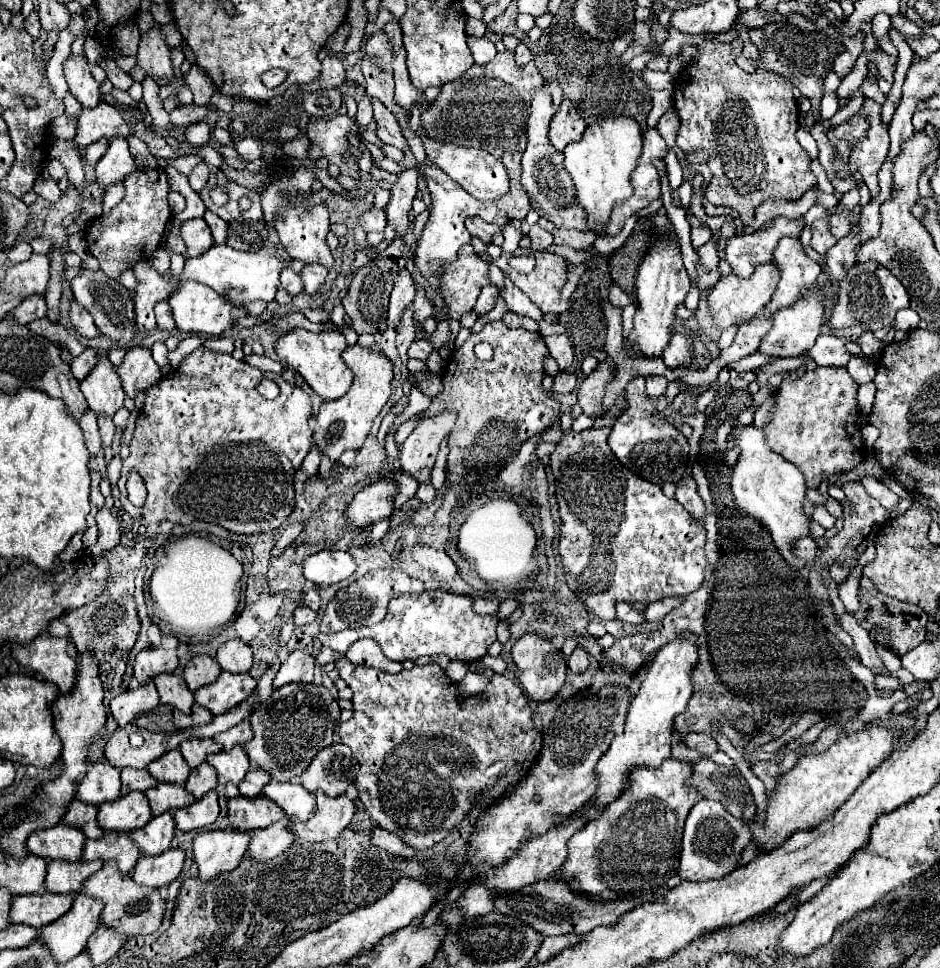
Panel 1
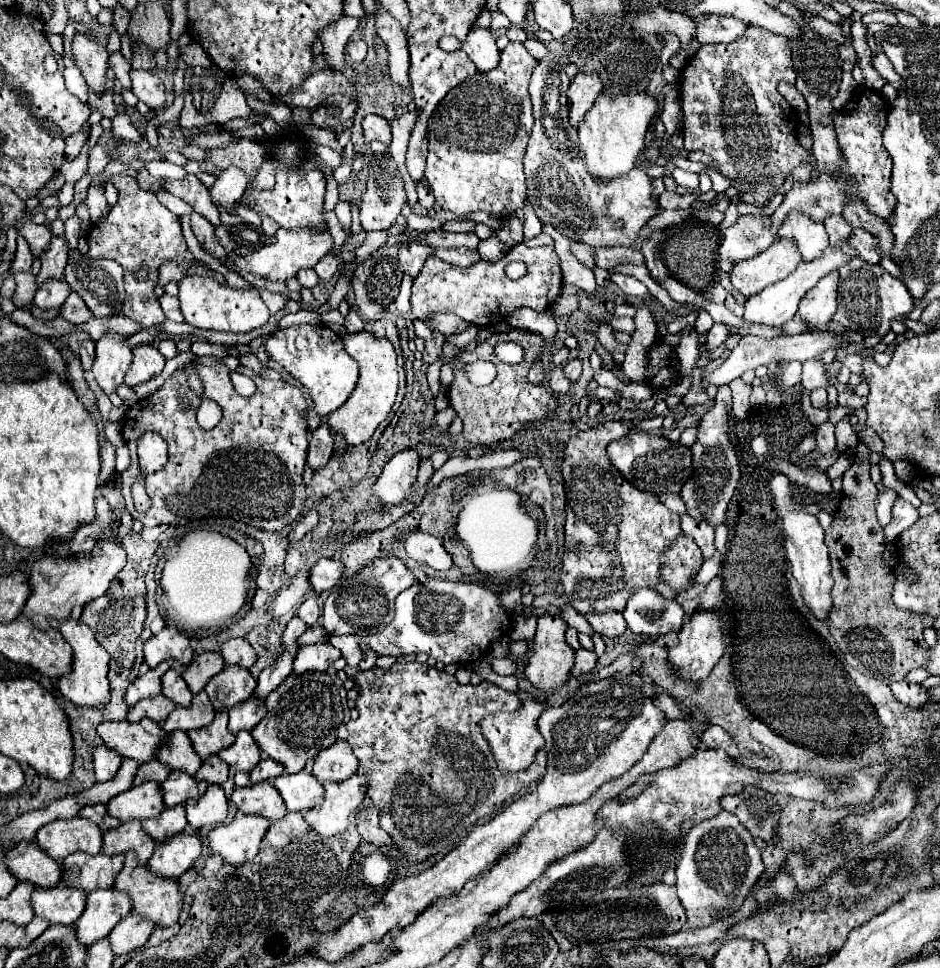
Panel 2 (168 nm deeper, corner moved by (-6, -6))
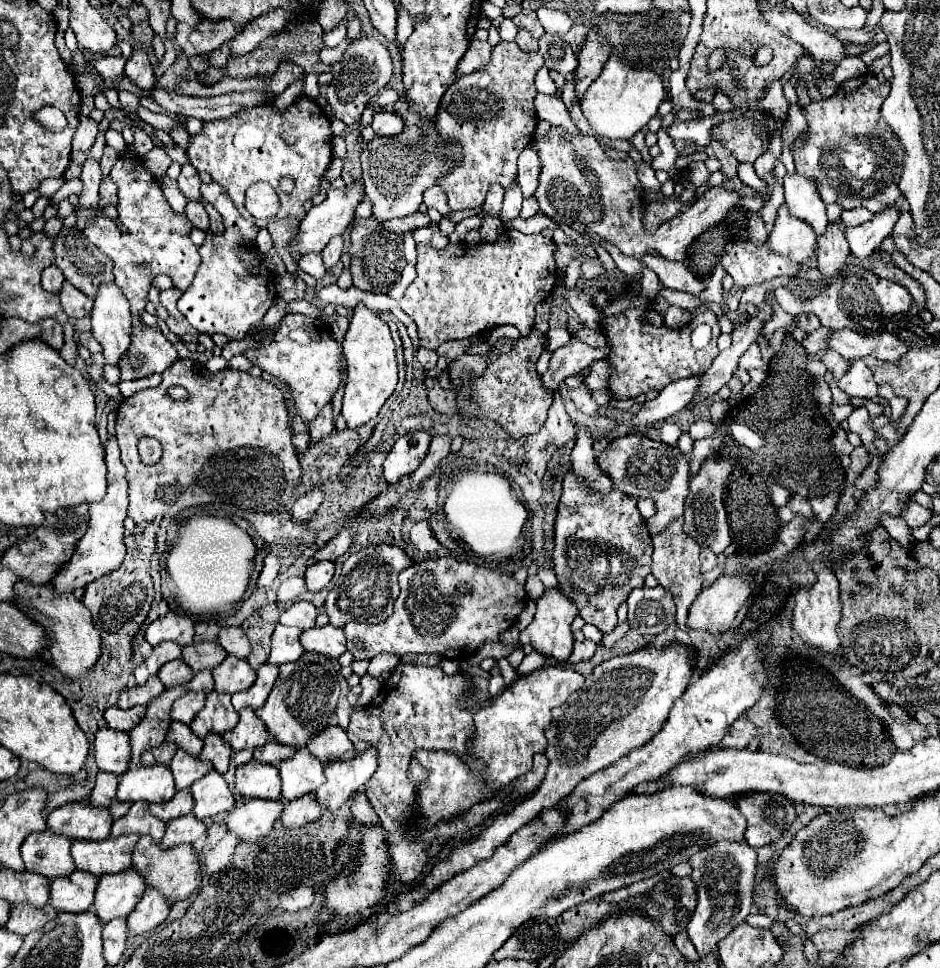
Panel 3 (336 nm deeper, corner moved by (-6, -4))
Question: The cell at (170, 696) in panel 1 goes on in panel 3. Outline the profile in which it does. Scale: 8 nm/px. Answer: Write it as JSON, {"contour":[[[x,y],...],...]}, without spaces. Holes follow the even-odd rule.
{"contour":[[[179,658],[179,660],[173,660],[173,662],[167,662],[157,678],[165,684],[165,688],[173,688],[173,686],[179,686],[179,684],[185,684],[187,680],[191,680],[193,676],[193,670]]]}

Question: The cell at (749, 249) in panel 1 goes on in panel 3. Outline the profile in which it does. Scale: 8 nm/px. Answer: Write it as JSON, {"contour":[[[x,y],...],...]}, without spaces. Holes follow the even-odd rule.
{"contour":[[[863,74],[851,80],[845,80],[839,90],[823,100],[823,102],[811,102],[803,108],[803,116],[809,122],[809,138],[803,140],[803,144],[793,152],[797,174],[809,176],[815,180],[819,188],[819,196],[825,204],[839,204],[843,210],[855,210],[855,208],[867,208],[873,214],[883,212],[883,208],[889,208],[899,202],[899,176],[903,166],[903,150],[899,146],[899,140],[889,130],[885,120],[881,118],[881,104],[889,94],[889,82],[879,82],[873,74]]]}

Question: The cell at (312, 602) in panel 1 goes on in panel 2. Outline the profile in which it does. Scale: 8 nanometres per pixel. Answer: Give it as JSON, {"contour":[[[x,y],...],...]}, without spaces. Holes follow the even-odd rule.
{"contour":[[[309,596],[309,598],[297,608],[297,618],[301,618],[307,626],[317,624],[317,618],[319,618],[319,606],[317,606],[317,602],[315,602],[313,596]]]}

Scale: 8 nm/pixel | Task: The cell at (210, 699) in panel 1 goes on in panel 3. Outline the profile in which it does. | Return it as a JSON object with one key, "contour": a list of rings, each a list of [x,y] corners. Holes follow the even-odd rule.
{"contour":[[[227,656],[215,670],[215,692],[219,694],[235,694],[251,688],[255,682],[255,670],[247,664],[247,660],[237,660],[235,656]]]}

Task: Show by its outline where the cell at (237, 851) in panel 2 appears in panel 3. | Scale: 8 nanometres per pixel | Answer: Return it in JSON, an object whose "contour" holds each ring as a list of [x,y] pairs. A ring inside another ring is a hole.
{"contour":[[[245,800],[243,806],[233,808],[225,814],[225,826],[229,832],[237,834],[241,842],[255,842],[271,832],[273,822],[281,816],[281,800]]]}

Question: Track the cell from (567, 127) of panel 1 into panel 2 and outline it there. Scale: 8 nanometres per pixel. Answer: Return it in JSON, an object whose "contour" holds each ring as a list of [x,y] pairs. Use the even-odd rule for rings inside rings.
{"contour":[[[577,74],[571,80],[571,86],[567,90],[569,94],[569,118],[571,124],[577,128],[577,122],[583,120],[585,112],[591,110],[595,98],[601,94],[603,90],[603,82],[599,80],[597,74]]]}

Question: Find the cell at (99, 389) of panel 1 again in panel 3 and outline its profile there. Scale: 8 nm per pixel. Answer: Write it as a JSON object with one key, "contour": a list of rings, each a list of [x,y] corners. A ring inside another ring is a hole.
{"contour":[[[113,282],[99,288],[99,296],[91,310],[91,324],[91,332],[103,348],[105,364],[117,366],[131,344],[131,316],[129,302]]]}

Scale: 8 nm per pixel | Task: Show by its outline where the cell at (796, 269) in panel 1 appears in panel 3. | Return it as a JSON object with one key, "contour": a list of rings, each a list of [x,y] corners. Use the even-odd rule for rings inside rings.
{"contour":[[[793,174],[785,176],[785,206],[791,212],[791,216],[805,220],[817,236],[823,236],[827,228],[827,216],[825,216],[825,204],[817,194],[815,182]]]}

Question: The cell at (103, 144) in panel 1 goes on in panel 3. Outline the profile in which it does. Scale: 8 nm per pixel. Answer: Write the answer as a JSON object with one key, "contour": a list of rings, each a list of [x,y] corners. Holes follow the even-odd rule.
{"contour":[[[119,92],[119,100],[121,100],[121,110],[125,114],[131,114],[131,110],[137,110],[139,108],[139,98],[135,94]]]}

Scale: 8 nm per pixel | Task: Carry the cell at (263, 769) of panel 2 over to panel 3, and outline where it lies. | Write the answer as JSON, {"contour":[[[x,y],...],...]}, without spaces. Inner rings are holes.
{"contour":[[[267,742],[263,748],[257,748],[253,752],[253,760],[255,762],[263,762],[263,764],[277,764],[281,760],[287,760],[295,754],[297,750],[295,748],[289,748],[289,746],[283,746],[279,742]]]}

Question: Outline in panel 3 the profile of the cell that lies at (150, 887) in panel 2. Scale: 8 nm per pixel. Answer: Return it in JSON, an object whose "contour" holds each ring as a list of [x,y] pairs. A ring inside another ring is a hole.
{"contour":[[[141,836],[135,850],[133,850],[133,864],[131,866],[135,872],[139,872],[145,878],[147,888],[159,890],[165,896],[165,900],[169,900],[171,904],[185,900],[201,884],[197,854],[195,854],[193,846],[189,846],[189,844],[181,844],[179,848],[163,850],[159,844],[151,842],[151,836]]]}

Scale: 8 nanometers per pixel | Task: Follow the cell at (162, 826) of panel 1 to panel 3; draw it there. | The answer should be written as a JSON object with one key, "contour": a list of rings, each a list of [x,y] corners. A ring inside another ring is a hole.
{"contour":[[[181,790],[177,792],[169,802],[165,804],[151,804],[149,806],[149,812],[151,816],[163,820],[163,822],[169,822],[169,820],[175,820],[179,816],[187,816],[189,812],[193,810],[193,796],[189,790]]]}

